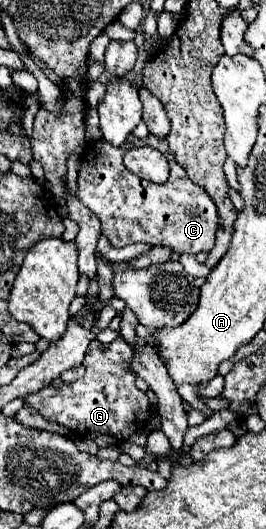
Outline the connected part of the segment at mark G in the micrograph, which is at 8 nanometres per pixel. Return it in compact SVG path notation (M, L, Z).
M118 337L116 341L102 345L94 339L88 345L84 357L86 375L74 383L64 383L60 389L46 387L42 393L26 397L26 405L36 409L46 421L58 423L78 437L90 437L100 449L116 447L126 437L140 431L150 419L150 403L146 393L136 387L136 373L132 369L132 349Z

